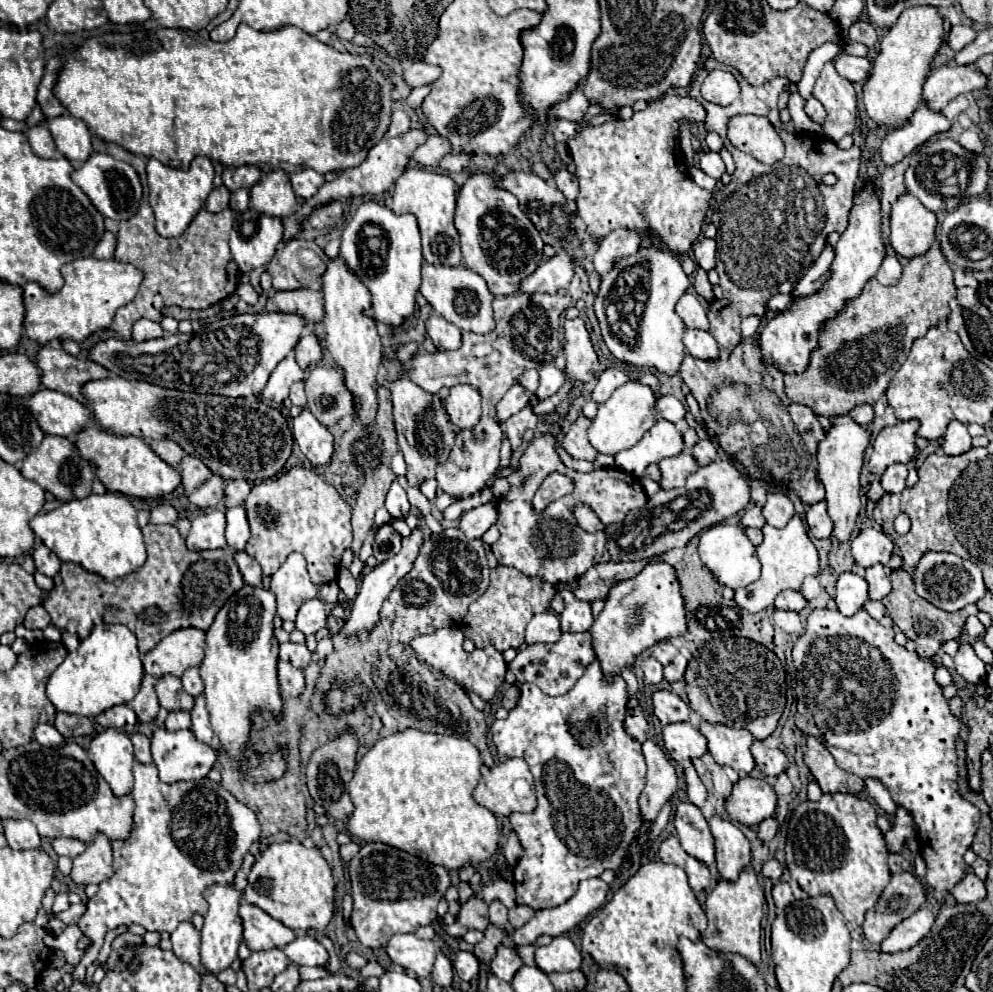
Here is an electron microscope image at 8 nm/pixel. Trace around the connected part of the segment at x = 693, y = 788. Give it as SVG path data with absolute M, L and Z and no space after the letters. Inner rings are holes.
M694 765L684 767L684 779L686 779L686 793L688 793L688 799L690 799L692 803L696 803L696 807L702 807L708 793L706 793L704 783L702 783L700 777L696 775Z

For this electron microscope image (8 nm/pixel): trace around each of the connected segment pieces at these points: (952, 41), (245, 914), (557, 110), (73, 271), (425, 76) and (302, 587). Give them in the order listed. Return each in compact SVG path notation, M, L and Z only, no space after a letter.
M954 25L948 33L948 47L952 51L960 51L964 45L972 43L972 39L976 37L976 31L972 27L966 27L966 25Z
M242 903L238 911L244 927L244 943L250 951L262 951L262 949L282 949L294 939L294 931L284 927L280 921L272 919L268 913L264 913L260 907Z
M582 85L572 91L570 99L566 101L560 101L556 107L552 107L550 111L550 119L582 119L586 109L588 109L588 99L584 97L584 91L582 91Z
M96 257L76 259L62 269L64 287L50 295L38 283L26 283L22 287L24 293L24 333L38 341L40 345L48 345L52 339L64 341L72 339L82 343L98 329L108 329L114 313L128 305L142 283L140 271L130 263L116 263L114 259L100 261Z
M424 61L412 63L406 71L404 71L404 83L410 87L422 87L422 85L430 85L440 77L440 67L432 67Z
M300 553L288 555L282 567L272 575L270 591L278 601L278 617L282 621L294 621L300 605L318 595L318 587L308 579L306 563Z

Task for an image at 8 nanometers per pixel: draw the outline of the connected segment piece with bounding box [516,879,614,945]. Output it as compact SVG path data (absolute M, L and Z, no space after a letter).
M584 879L576 895L564 905L542 909L526 925L522 925L516 935L516 945L534 943L540 935L558 937L568 933L606 903L606 893L612 885L614 883L606 883L602 879Z

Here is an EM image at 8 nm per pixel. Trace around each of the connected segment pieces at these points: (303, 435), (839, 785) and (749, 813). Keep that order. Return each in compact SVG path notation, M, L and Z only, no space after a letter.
M304 409L292 421L292 435L300 451L308 457L314 467L326 465L330 461L334 451L334 437L308 409Z
M816 737L806 739L804 763L824 793L840 791L840 793L856 795L864 789L864 779L840 769L832 753Z
M742 777L726 799L726 811L732 821L756 827L776 811L776 793L764 779Z

